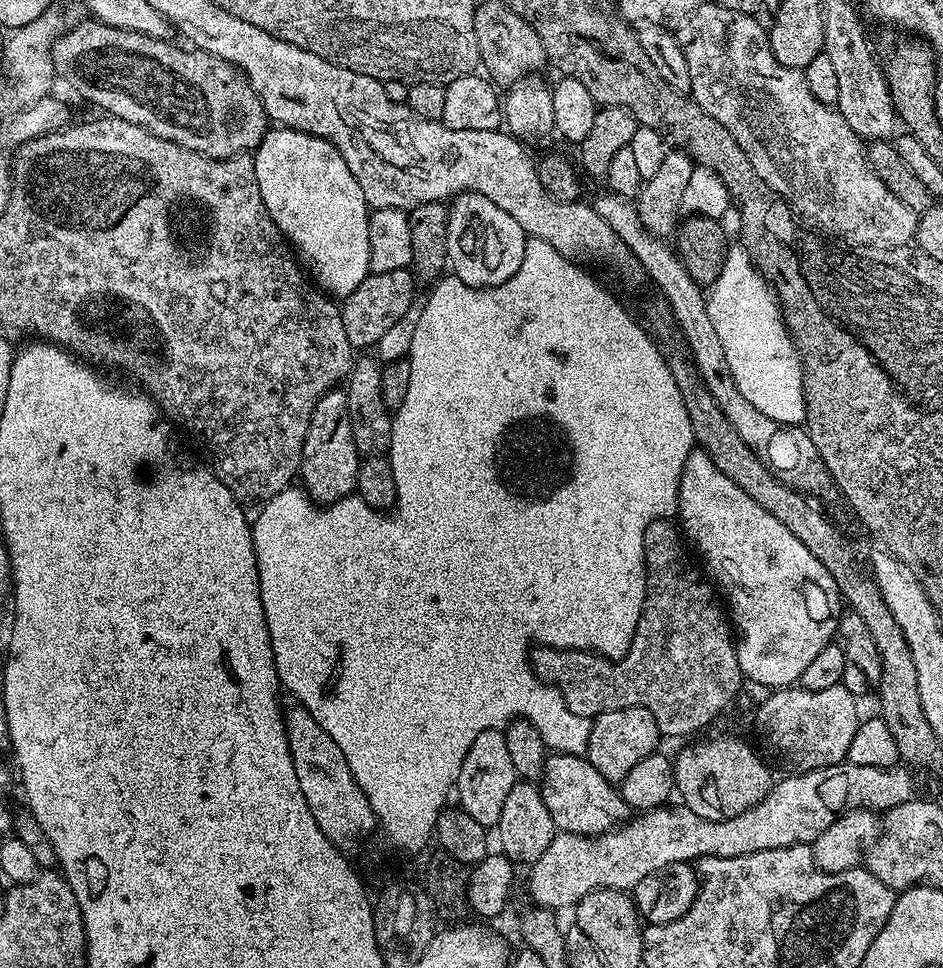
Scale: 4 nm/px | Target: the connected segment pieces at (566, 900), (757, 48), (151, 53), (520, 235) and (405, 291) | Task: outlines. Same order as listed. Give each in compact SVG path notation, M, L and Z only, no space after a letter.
M841 762L825 768L800 770L795 774L797 776L788 776L785 780L777 779L758 803L734 818L698 818L698 814L694 814L694 810L689 808L665 806L633 815L627 822L610 832L579 836L573 832L557 831L550 846L546 846L542 858L530 865L529 872L532 873L528 876L528 892L532 895L531 903L549 910L571 909L583 896L599 888L634 889L638 882L642 882L642 878L646 878L646 874L654 874L654 870L664 870L669 864L698 862L703 856L754 854L758 850L774 850L791 844L811 845L812 841L818 838L818 834L826 830L826 826L830 826L838 817L853 808L887 810L917 795L916 780L912 777L915 775L904 766L879 768Z
M706 2L702 6L698 6L698 10L694 10L694 14L690 14L687 20L679 25L678 39L688 63L688 87L692 99L698 102L698 106L702 106L702 110L706 110L706 114L710 114L710 118L718 118L718 122L722 122L722 126L726 126L726 130L730 130L730 134L734 134L734 142L738 142L738 146L742 146L746 158L750 158L750 166L754 166L754 170L758 170L758 178L762 178L762 182L766 182L766 186L770 186L778 195L783 196L793 209L803 209L809 216L815 216L816 220L823 221L823 224L836 229L836 232L853 237L855 240L880 240L897 246L911 245L916 235L918 214L889 190L886 182L875 173L867 158L866 148L861 137L856 136L854 130L850 130L846 118L842 118L840 111L831 104L818 102L818 98L814 98L814 94L810 94L810 86L801 69L782 66L782 62L778 62L778 58L774 58L768 41L768 28L760 25L756 19L755 15L730 10L718 2Z
M84 18L52 45L55 75L61 81L69 80L77 93L92 92L92 84L96 84L96 88L100 88L100 84L104 84L104 88L108 88L108 84L128 88L128 96L136 96L132 102L148 110L152 116L160 114L158 120L202 136L206 140L204 148L208 150L208 156L215 160L251 153L262 142L264 133L269 131L270 121L258 94L254 94L243 72L225 60L211 56L209 52L193 50L188 46L179 48L172 43L146 34L111 28L95 18Z
M477 192L451 197L448 210L448 261L451 275L471 288L493 288L506 282L524 261L526 233L506 210Z
M408 268L402 270L390 270L386 274L372 272L349 296L343 297L340 313L342 314L342 326L346 326L346 338L350 338L353 349L368 350L381 343L384 336L408 311L412 308L412 294L418 288L413 273Z

